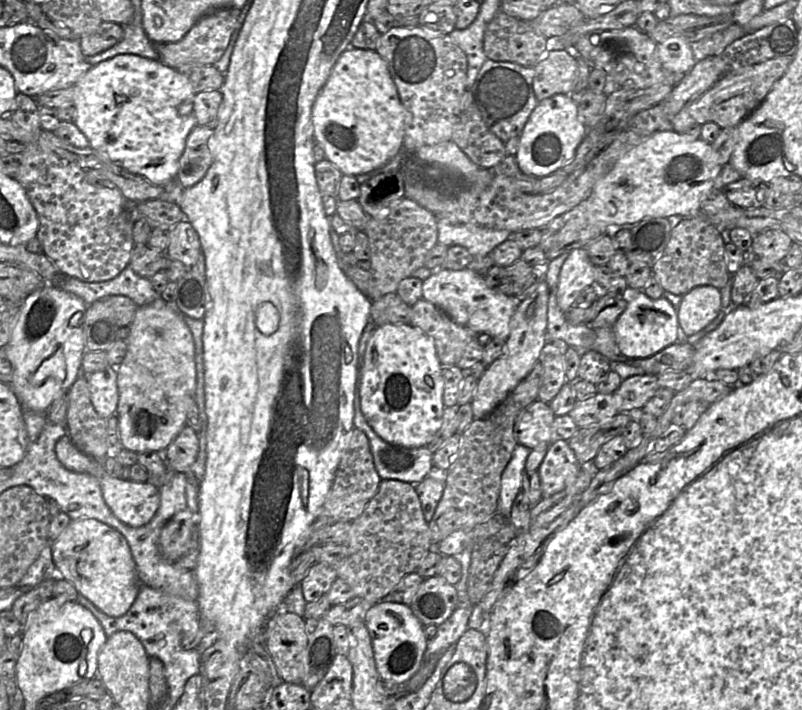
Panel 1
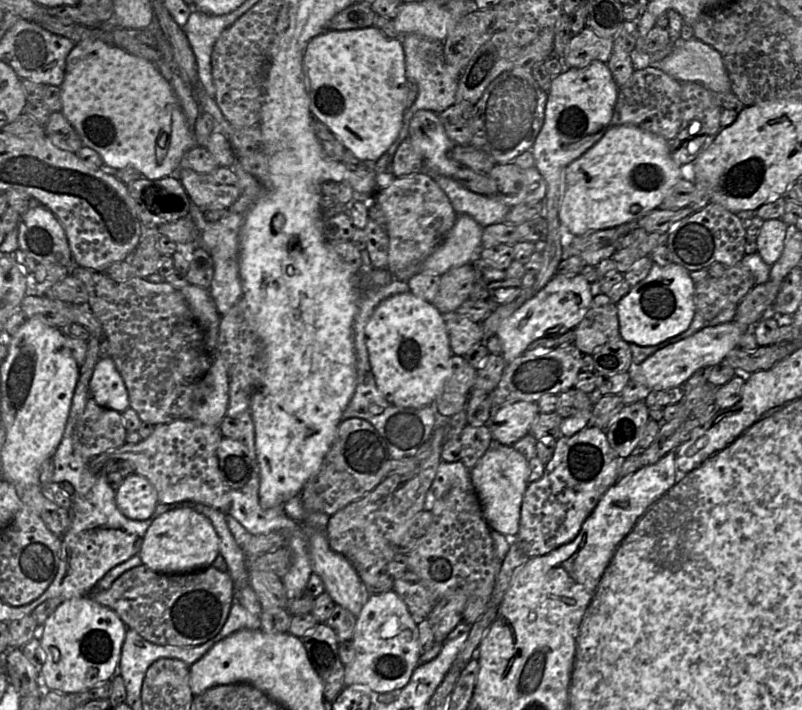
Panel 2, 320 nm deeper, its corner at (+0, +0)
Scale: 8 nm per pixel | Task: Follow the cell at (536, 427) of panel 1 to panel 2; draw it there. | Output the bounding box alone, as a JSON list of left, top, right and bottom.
[487,401,539,445]

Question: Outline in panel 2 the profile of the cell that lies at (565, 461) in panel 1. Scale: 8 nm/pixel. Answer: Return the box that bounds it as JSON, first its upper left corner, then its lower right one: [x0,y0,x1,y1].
[513,425,621,558]

